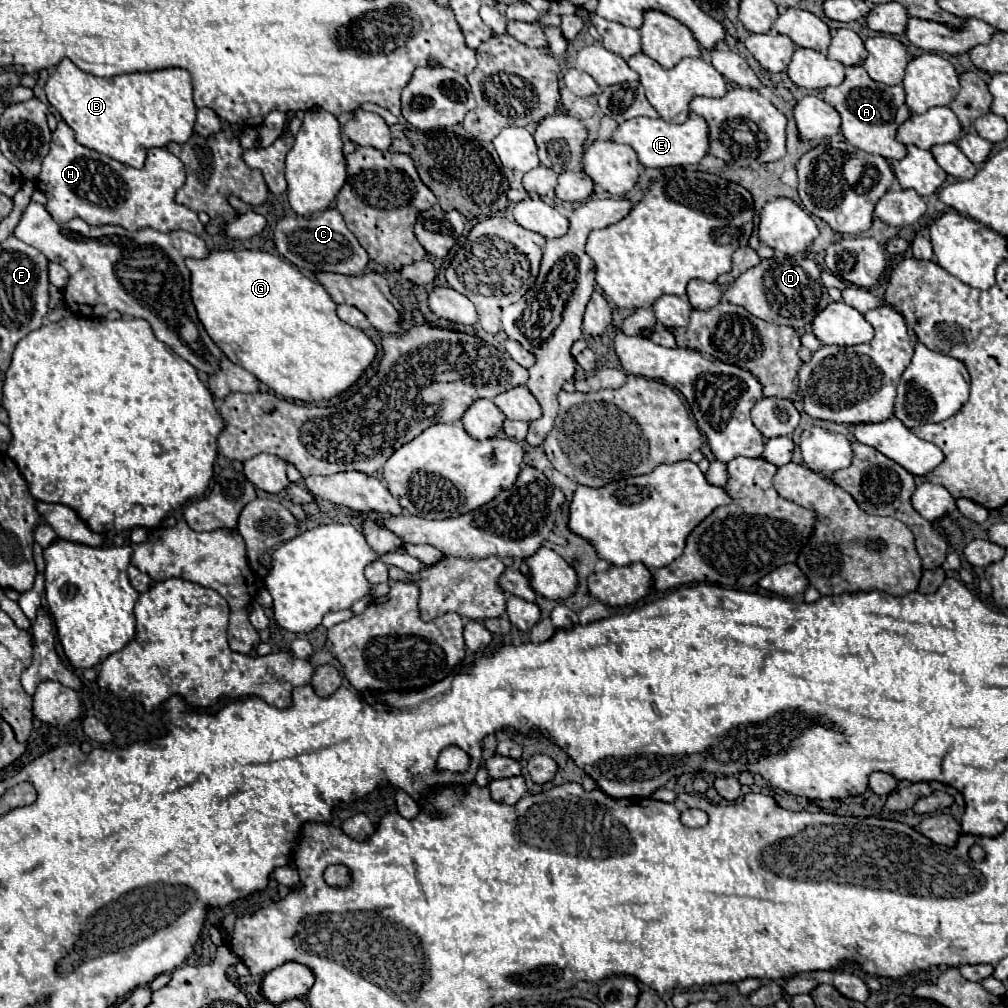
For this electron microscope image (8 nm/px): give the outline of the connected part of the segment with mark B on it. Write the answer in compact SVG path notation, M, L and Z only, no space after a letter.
M64 58L56 72L48 78L46 86L48 102L60 112L62 120L76 132L76 140L100 154L106 154L126 166L142 168L146 152L156 146L166 146L168 142L184 142L194 132L196 106L192 102L192 80L182 68L164 68L156 72L134 72L114 78L98 78L82 72L74 62Z

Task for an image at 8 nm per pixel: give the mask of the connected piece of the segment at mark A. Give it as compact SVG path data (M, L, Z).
M850 66L846 68L844 82L834 88L824 88L822 98L840 114L842 118L840 130L854 148L882 156L888 162L902 160L906 156L906 146L896 142L894 138L896 128L910 118L910 110L904 102L902 86L876 84L874 80L870 80L870 76L862 66Z

